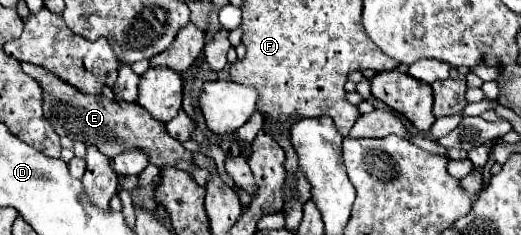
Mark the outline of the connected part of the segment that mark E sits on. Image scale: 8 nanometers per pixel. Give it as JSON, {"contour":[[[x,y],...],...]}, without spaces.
{"contour":[[[22,62],[22,70],[42,86],[44,116],[50,120],[52,128],[60,136],[80,140],[82,144],[96,144],[96,148],[100,148],[100,152],[104,152],[108,158],[114,158],[130,148],[140,148],[156,166],[174,166],[184,172],[192,172],[192,168],[196,166],[192,160],[192,152],[188,152],[176,138],[172,138],[166,132],[164,124],[154,120],[142,106],[110,100],[106,96],[82,94],[78,88],[72,88],[68,82],[60,80],[42,66]]]}

